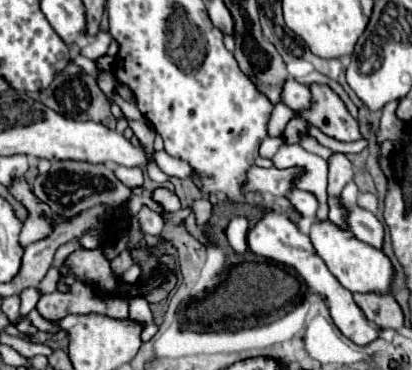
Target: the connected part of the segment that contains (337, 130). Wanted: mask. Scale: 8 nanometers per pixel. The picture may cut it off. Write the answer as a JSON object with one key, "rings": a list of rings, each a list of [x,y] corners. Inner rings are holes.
{"rings":[[[312,85],[312,107],[308,111],[296,113],[284,131],[286,143],[296,143],[298,133],[306,133],[306,123],[320,127],[328,137],[338,141],[358,141],[362,139],[358,121],[346,111],[340,97],[326,85]]]}

